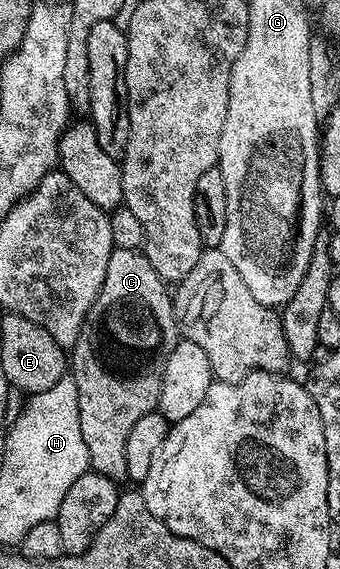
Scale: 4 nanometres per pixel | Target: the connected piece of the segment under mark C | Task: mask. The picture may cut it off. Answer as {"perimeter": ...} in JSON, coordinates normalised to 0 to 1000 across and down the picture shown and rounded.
{"perimeter":[[[335,436],[326,455],[315,455],[303,504],[209,615],[209,661],[221,680],[232,680],[232,757],[244,757],[244,779],[256,779],[265,826],[347,849],[374,840],[374,764],[385,764],[400,740],[462,719],[491,624],[515,617],[526,598],[509,525],[500,510],[485,508],[494,508],[488,496],[415,438]]]}

